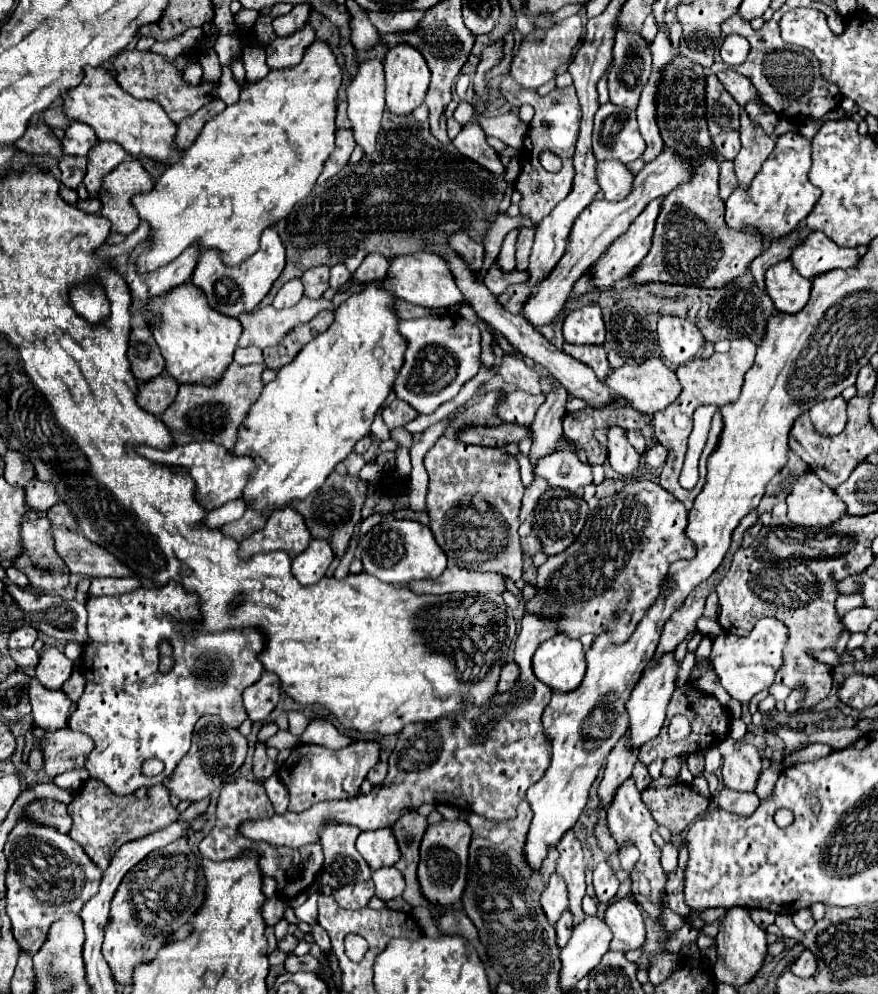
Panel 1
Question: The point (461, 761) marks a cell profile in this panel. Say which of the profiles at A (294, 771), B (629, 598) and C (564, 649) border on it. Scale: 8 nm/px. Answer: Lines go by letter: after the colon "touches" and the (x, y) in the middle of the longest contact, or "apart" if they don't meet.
A: touches (321, 801)
B: touches (546, 615)
C: touches (532, 666)

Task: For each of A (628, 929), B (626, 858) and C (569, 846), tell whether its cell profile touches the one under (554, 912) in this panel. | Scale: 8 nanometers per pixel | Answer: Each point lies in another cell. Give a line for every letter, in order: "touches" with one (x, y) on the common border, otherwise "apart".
A: apart
B: apart
C: touches (566, 887)

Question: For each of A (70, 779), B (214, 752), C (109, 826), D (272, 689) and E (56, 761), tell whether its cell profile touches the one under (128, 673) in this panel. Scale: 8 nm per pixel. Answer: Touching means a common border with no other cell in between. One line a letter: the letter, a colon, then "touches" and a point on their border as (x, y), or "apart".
A: touches (87, 770)
B: touches (192, 734)
C: touches (108, 787)
D: touches (244, 690)
E: touches (89, 738)

